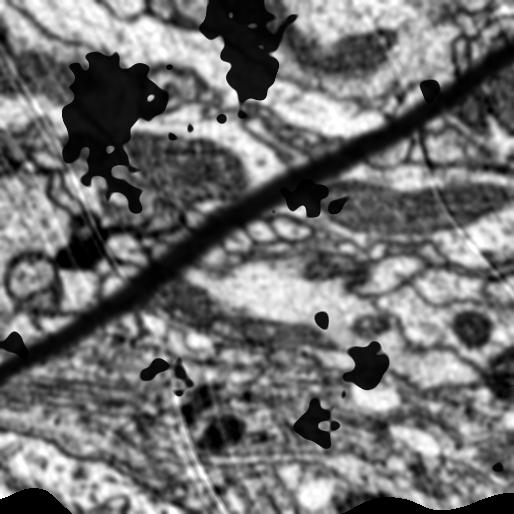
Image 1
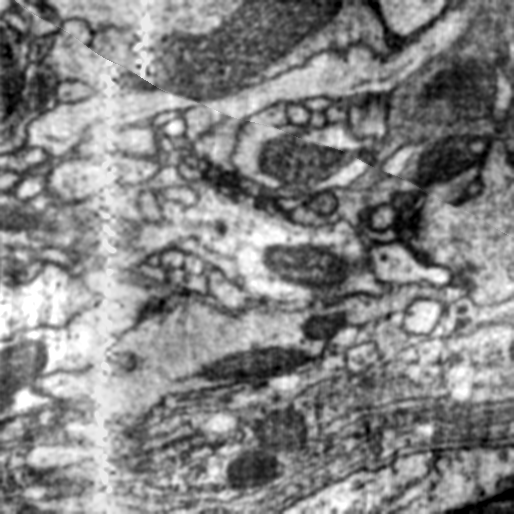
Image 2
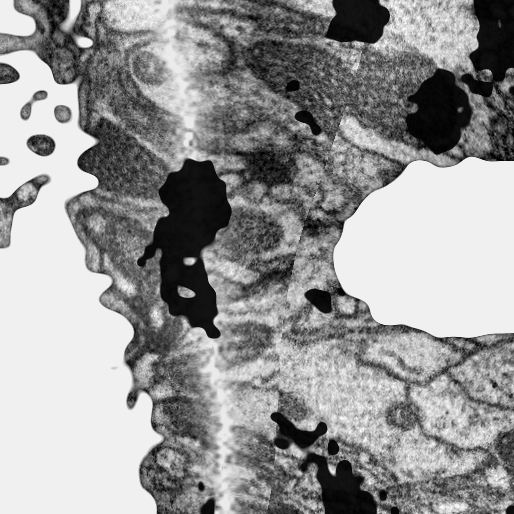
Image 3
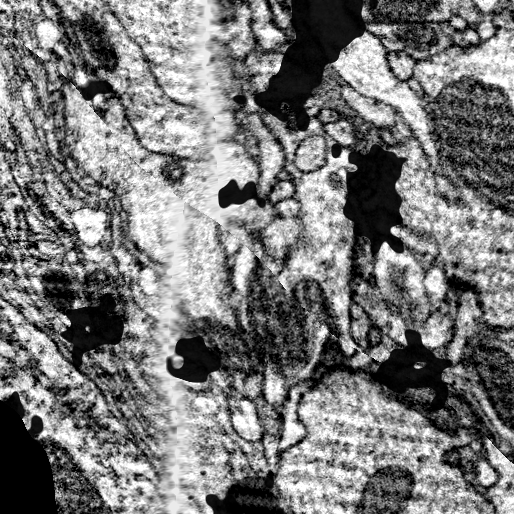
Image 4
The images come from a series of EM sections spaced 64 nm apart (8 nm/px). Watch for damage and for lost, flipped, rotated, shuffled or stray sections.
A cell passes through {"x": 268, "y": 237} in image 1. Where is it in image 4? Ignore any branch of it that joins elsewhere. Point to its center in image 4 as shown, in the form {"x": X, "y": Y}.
{"x": 289, "y": 207}

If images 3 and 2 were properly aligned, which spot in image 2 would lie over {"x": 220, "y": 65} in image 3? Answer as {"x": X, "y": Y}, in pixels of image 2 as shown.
{"x": 359, "y": 5}

